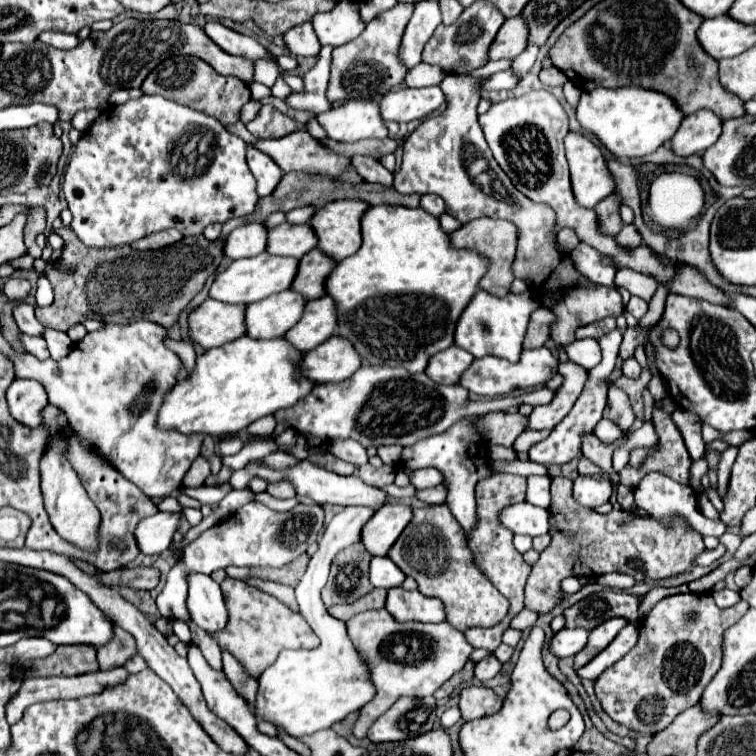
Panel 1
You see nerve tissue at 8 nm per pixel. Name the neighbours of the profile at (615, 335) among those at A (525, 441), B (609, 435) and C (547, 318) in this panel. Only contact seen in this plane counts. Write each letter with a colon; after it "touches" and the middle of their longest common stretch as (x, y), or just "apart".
A: touches (538, 442)
B: touches (595, 425)
C: apart

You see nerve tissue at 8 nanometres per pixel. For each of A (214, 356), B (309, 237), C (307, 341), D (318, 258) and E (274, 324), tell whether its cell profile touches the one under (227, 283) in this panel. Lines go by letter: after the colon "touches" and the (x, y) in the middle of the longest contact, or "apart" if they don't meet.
A: apart
B: touches (282, 255)
C: apart
D: touches (296, 273)
E: touches (268, 296)

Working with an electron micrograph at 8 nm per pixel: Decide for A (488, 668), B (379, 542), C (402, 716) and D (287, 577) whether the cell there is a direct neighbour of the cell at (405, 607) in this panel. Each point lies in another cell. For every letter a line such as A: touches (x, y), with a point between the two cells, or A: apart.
A: apart
B: apart
C: apart
D: apart

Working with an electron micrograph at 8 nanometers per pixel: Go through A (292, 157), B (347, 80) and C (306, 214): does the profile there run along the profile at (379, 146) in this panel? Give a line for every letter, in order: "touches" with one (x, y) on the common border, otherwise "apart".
A: touches (334, 150)
B: apart
C: apart

